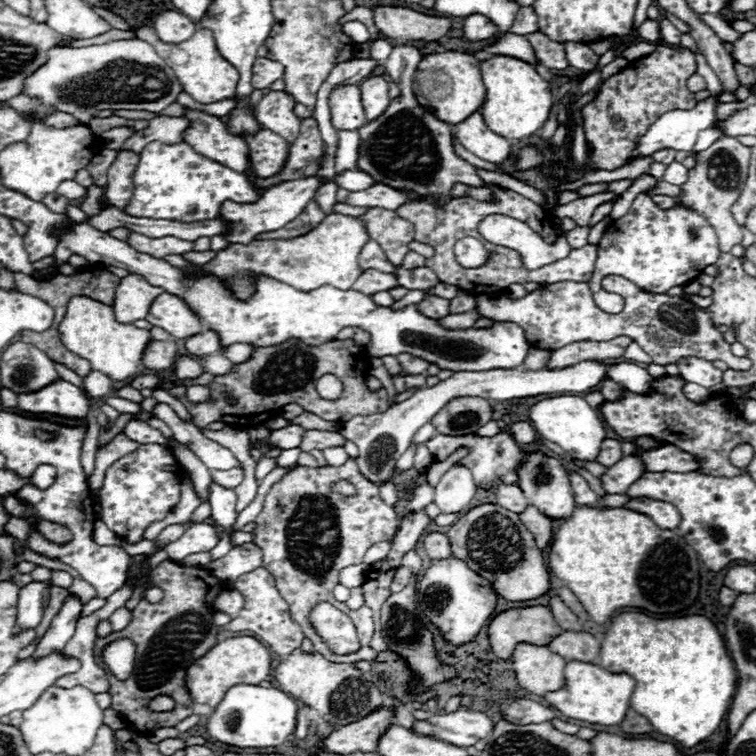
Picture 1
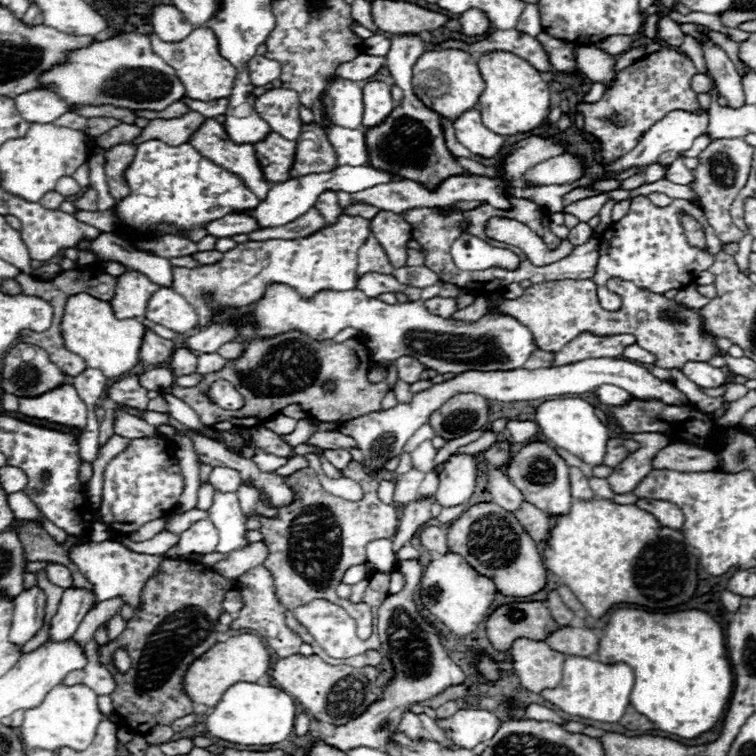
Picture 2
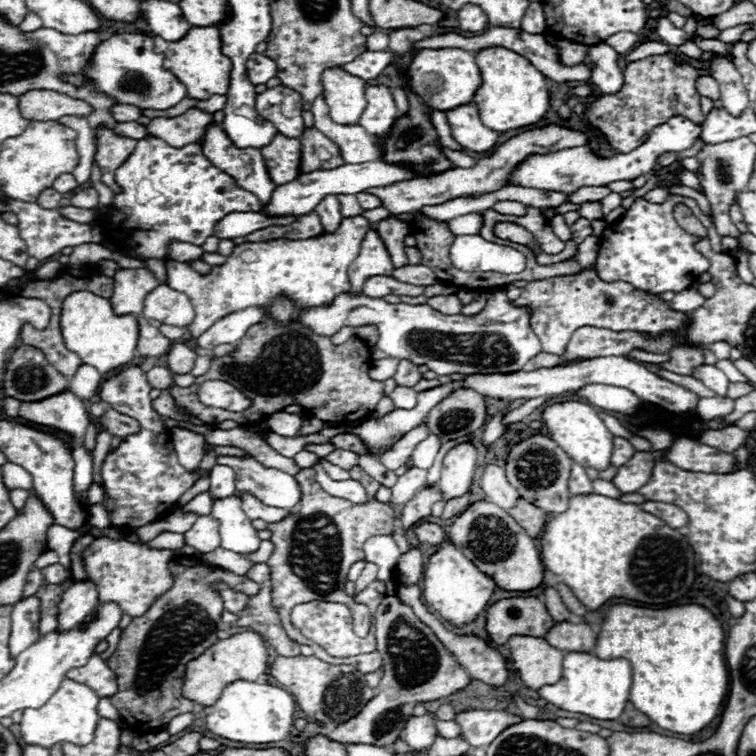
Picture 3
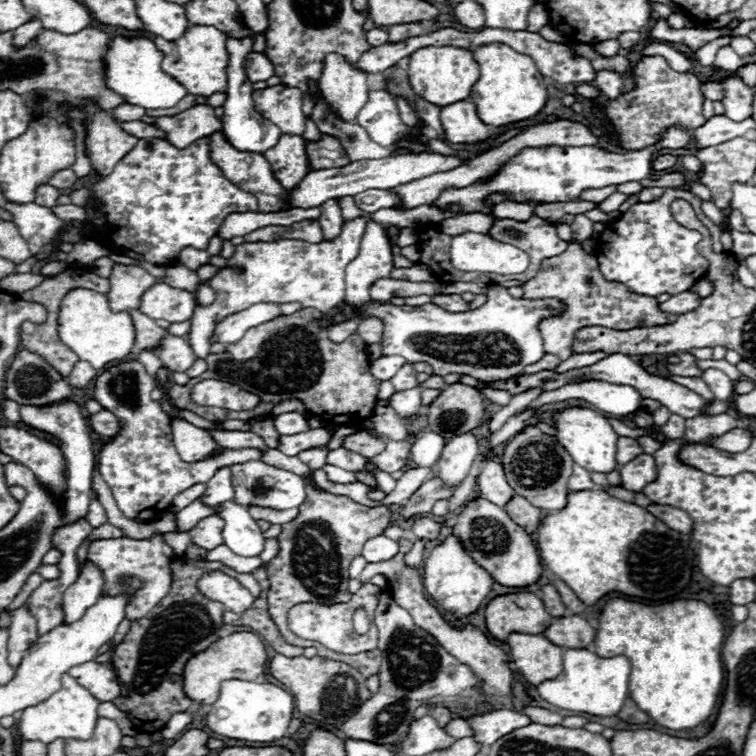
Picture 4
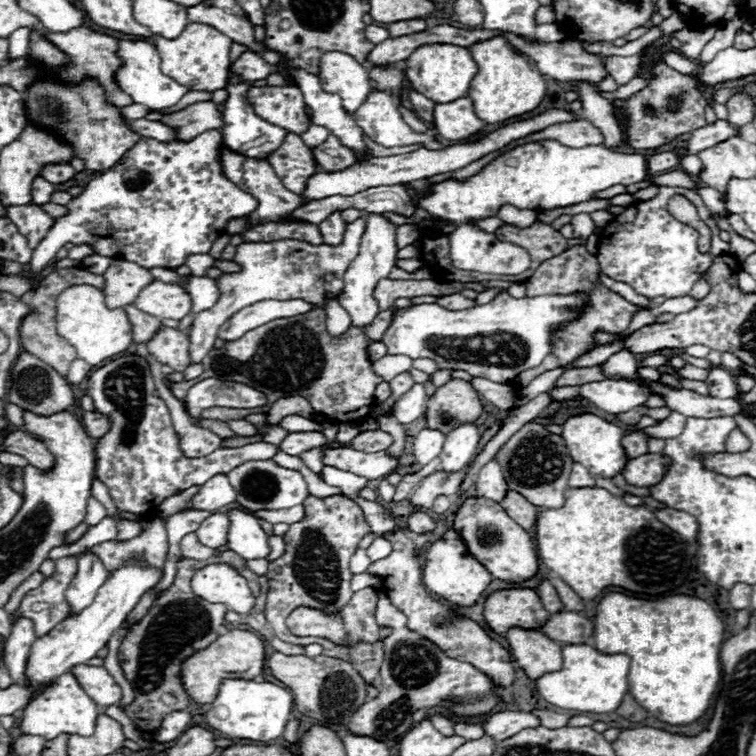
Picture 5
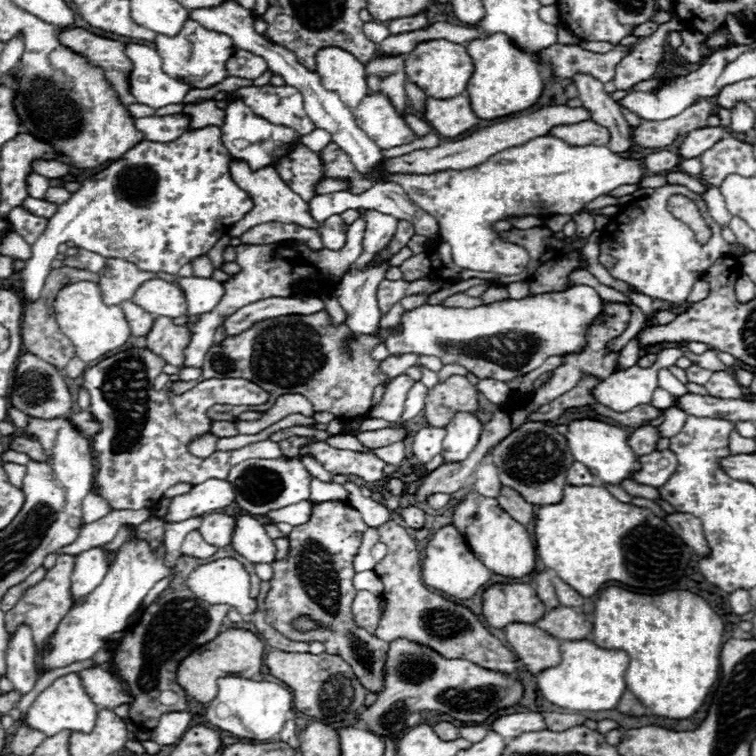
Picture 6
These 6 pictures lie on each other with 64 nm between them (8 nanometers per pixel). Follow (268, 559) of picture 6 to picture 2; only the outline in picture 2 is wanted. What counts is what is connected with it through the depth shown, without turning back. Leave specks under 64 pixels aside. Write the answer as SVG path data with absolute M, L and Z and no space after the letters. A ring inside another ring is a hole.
M216 492L214 504L208 510L208 518L216 524L216 528L220 532L220 542L218 542L216 552L224 554L224 552L232 552L232 550L240 550L250 544L246 538L248 518L242 514L236 494Z

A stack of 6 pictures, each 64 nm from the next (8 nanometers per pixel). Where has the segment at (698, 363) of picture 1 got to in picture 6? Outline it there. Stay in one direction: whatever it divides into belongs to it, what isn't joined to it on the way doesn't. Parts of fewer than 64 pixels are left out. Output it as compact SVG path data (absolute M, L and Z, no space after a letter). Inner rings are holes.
M714 372L712 378L706 384L706 390L710 396L716 398L730 398L730 400L742 400L748 396L746 388L742 388L736 378L728 372Z

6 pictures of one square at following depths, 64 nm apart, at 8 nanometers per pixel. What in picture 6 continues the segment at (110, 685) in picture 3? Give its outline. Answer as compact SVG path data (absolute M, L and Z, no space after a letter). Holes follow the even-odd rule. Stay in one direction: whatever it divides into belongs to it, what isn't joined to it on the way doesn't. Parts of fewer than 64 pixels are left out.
M88 668L80 672L82 684L88 696L98 704L98 708L114 710L120 704L132 704L134 696L126 696L124 686L104 668Z

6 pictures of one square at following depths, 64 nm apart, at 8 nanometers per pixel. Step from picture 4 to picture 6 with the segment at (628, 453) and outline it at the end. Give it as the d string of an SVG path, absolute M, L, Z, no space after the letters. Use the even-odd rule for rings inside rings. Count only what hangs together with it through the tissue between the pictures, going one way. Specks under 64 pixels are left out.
M650 424L640 426L638 430L634 430L628 436L628 444L636 452L636 456L652 454L656 450L658 440L660 440L660 430L658 430L658 426L650 426Z

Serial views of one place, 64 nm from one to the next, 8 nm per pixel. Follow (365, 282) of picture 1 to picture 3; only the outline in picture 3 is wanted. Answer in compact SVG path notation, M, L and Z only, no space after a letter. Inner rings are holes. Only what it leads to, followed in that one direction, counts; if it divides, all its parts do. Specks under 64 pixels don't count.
M374 276L372 280L368 280L368 284L364 286L364 294L370 298L384 298L388 294L396 294L396 296L420 296L424 294L422 286L414 286L414 284L406 284L406 282L398 282L392 276Z

